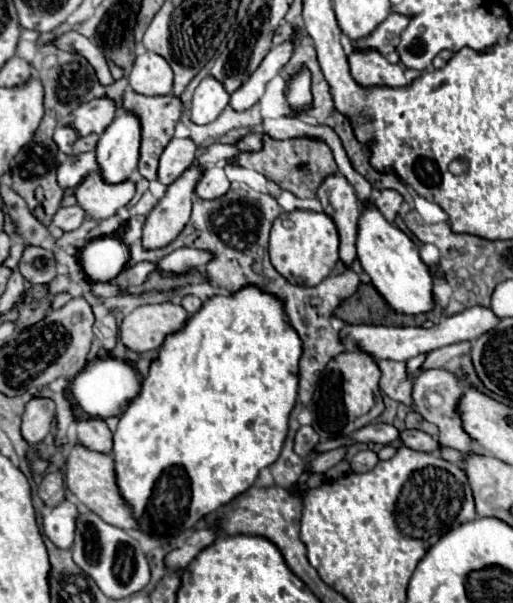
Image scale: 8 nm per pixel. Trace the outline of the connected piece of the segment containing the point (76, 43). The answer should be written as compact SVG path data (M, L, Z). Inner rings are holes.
M67 32L67 34L63 34L61 38L57 38L55 44L57 44L57 48L61 48L61 50L75 52L75 54L87 58L89 64L91 64L91 66L95 68L95 72L97 72L99 84L109 86L109 84L115 82L113 76L111 76L109 64L107 64L107 60L105 60L105 54L103 54L89 38L81 36L79 32Z

